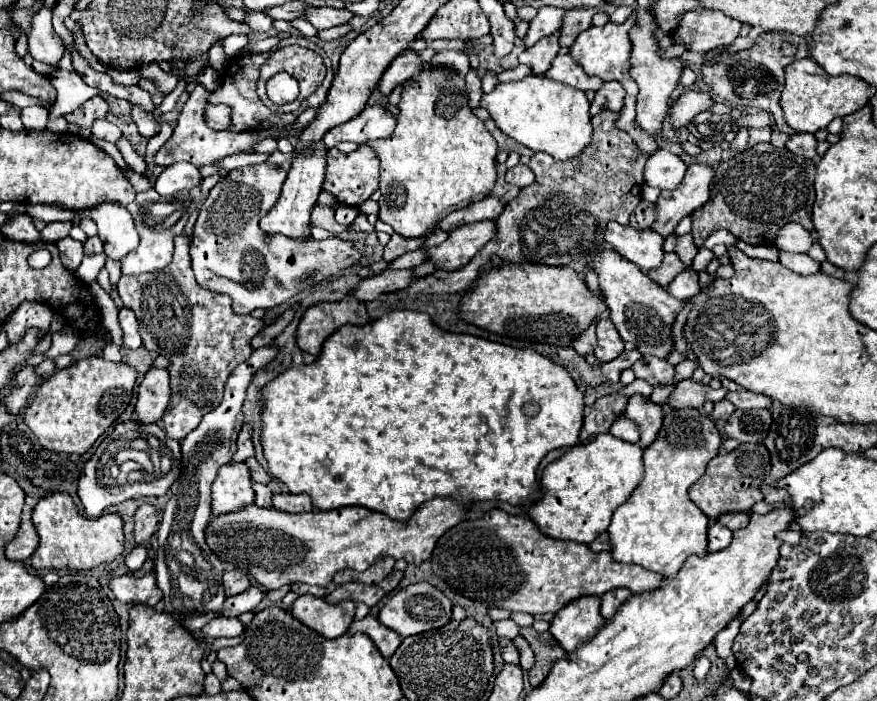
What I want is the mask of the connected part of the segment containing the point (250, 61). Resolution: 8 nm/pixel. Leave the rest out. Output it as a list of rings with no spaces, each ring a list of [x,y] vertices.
[[[263,53],[263,55],[239,55],[239,57],[233,57],[229,61],[229,65],[225,67],[225,75],[223,75],[223,81],[221,81],[221,87],[217,91],[213,91],[209,95],[209,103],[215,105],[215,103],[225,103],[233,109],[231,113],[231,125],[229,125],[229,131],[261,131],[261,129],[269,129],[273,125],[291,125],[299,115],[299,113],[273,113],[265,107],[265,103],[257,97],[257,81],[259,81],[259,69],[261,65],[269,59],[269,53]]]

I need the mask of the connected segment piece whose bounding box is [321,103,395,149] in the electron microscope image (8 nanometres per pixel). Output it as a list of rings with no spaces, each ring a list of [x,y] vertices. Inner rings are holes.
[[[373,103],[365,107],[357,117],[351,121],[333,127],[329,133],[325,133],[325,139],[321,143],[327,149],[333,149],[339,141],[353,141],[353,143],[367,143],[373,139],[385,139],[395,129],[395,115],[387,111],[385,105]]]

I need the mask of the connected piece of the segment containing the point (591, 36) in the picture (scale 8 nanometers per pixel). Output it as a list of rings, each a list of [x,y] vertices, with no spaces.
[[[629,17],[625,23],[621,25],[613,25],[613,23],[607,23],[603,27],[589,27],[587,31],[583,31],[577,39],[575,39],[575,45],[573,49],[569,51],[571,57],[585,69],[587,75],[597,75],[601,77],[603,81],[619,81],[623,87],[625,87],[626,96],[624,100],[623,109],[621,109],[621,115],[619,119],[615,121],[615,125],[623,131],[627,131],[639,145],[639,149],[643,149],[647,155],[653,153],[653,147],[657,145],[653,139],[649,139],[645,133],[641,133],[635,125],[633,125],[633,119],[636,117],[636,100],[637,100],[637,83],[631,79],[629,75],[629,53],[631,53],[631,41],[629,41],[629,29],[635,25],[635,19]]]

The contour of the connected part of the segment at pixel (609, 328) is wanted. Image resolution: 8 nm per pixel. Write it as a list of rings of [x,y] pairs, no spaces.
[[[599,319],[597,321],[597,347],[595,347],[595,357],[605,363],[613,361],[623,353],[623,339],[615,325],[609,319]]]

